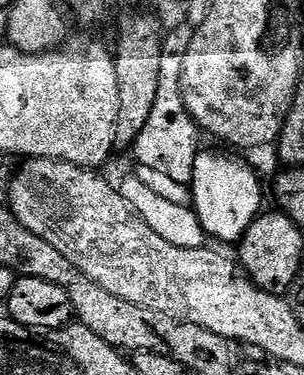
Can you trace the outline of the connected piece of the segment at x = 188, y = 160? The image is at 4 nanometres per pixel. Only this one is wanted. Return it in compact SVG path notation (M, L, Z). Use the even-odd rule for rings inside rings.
M185 23L178 29L165 32L160 57L160 89L156 92L156 105L152 105L152 117L144 125L144 133L134 142L132 154L138 158L138 167L156 169L165 173L172 181L189 184L194 178L194 166L200 150L200 132L193 119L182 106L182 59L186 56L188 45L194 36L194 28Z

